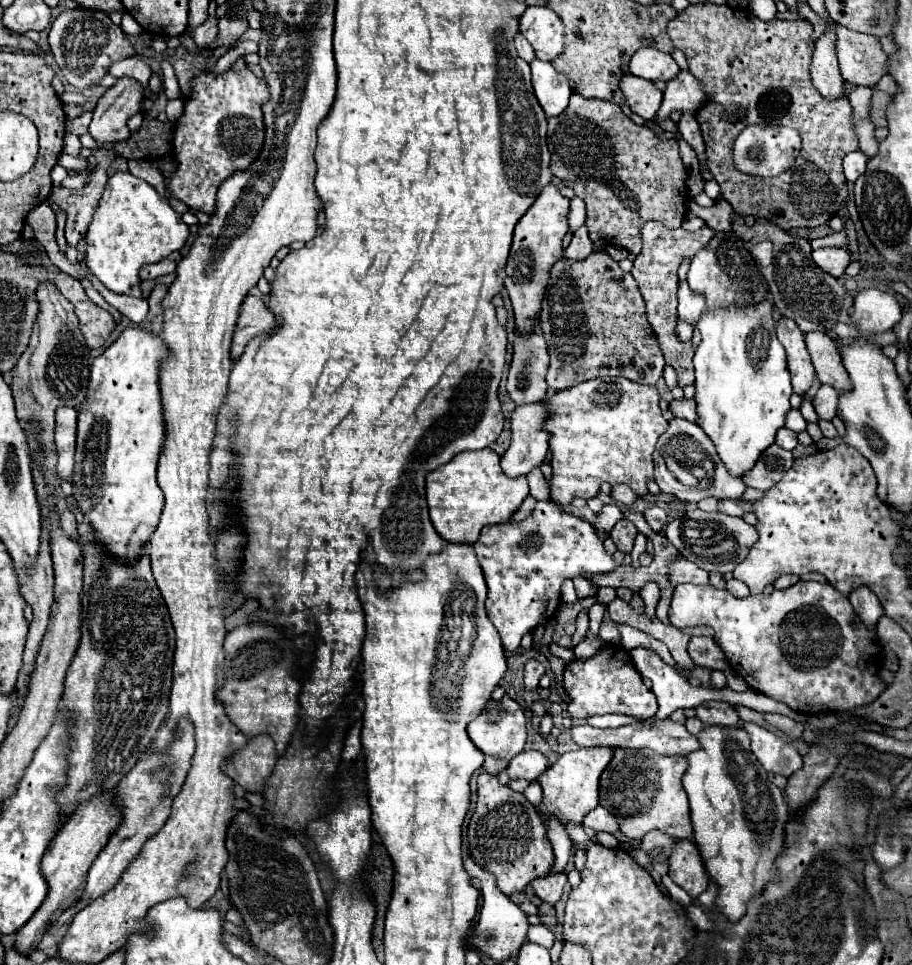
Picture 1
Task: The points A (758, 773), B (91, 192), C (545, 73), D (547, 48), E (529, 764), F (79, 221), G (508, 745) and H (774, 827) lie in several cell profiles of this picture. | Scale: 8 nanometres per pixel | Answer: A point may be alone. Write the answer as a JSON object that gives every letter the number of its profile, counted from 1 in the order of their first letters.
{"A":1,"B":2,"C":3,"D":4,"E":5,"F":2,"G":6,"H":1}

